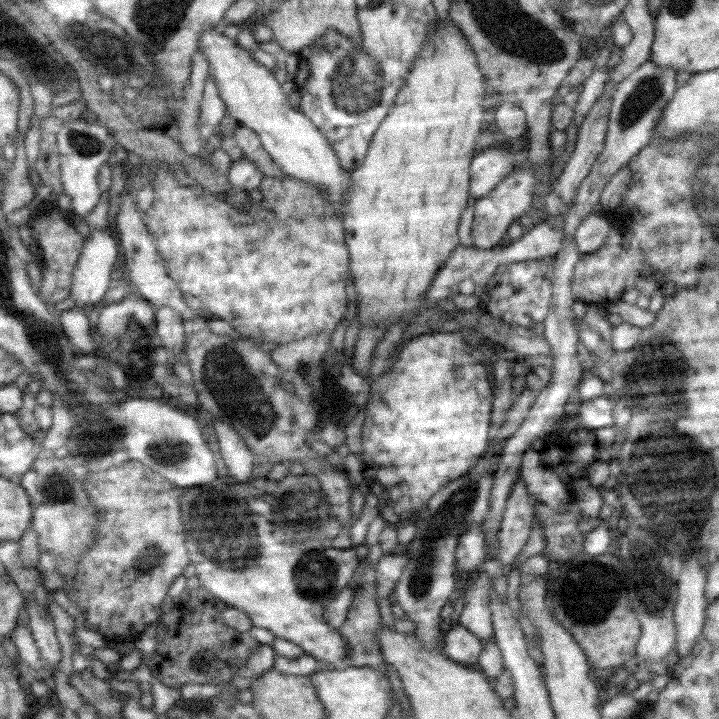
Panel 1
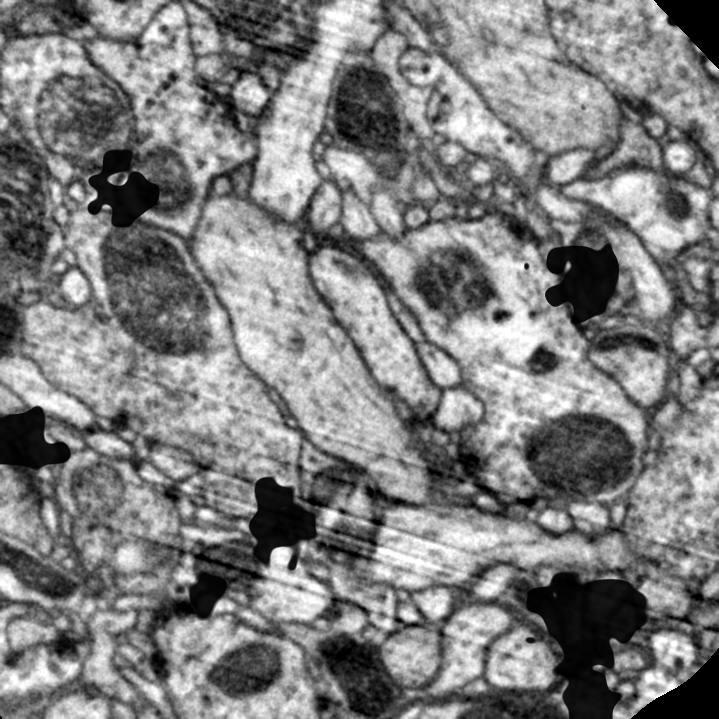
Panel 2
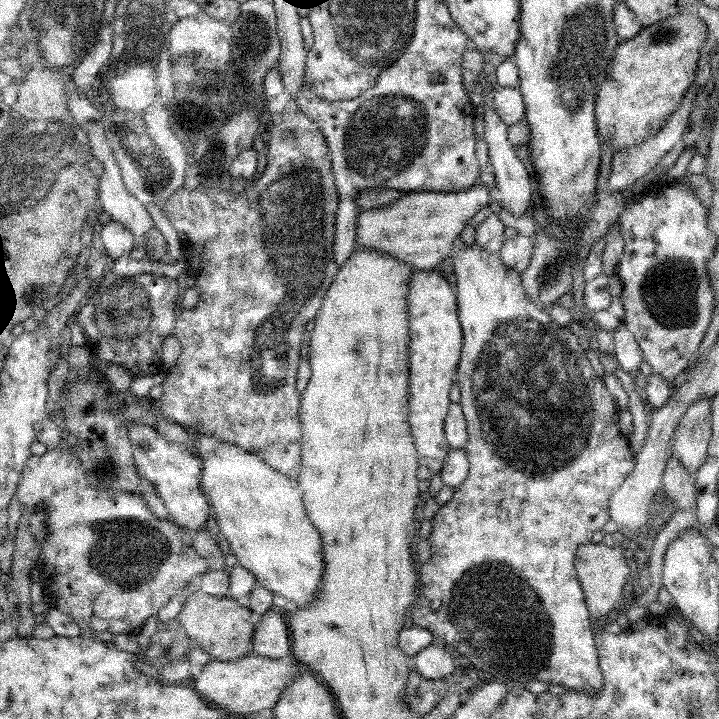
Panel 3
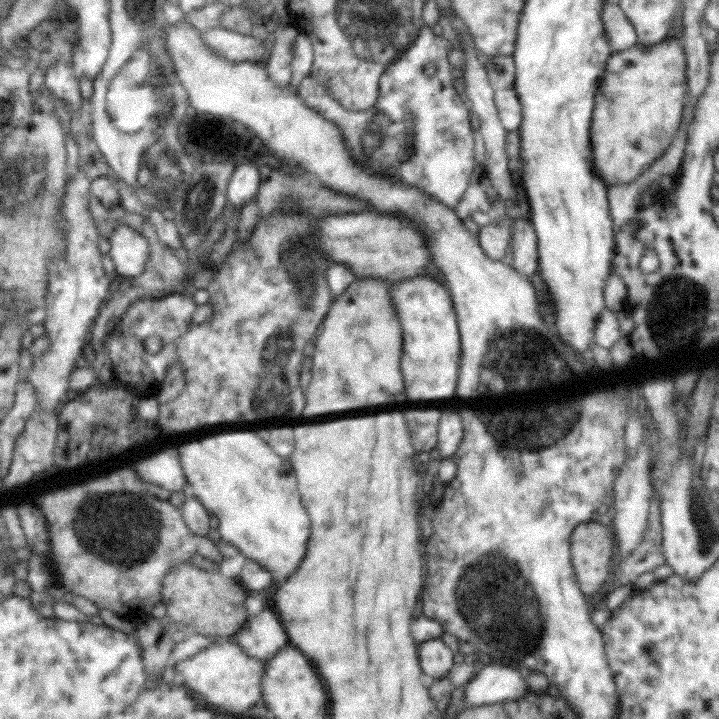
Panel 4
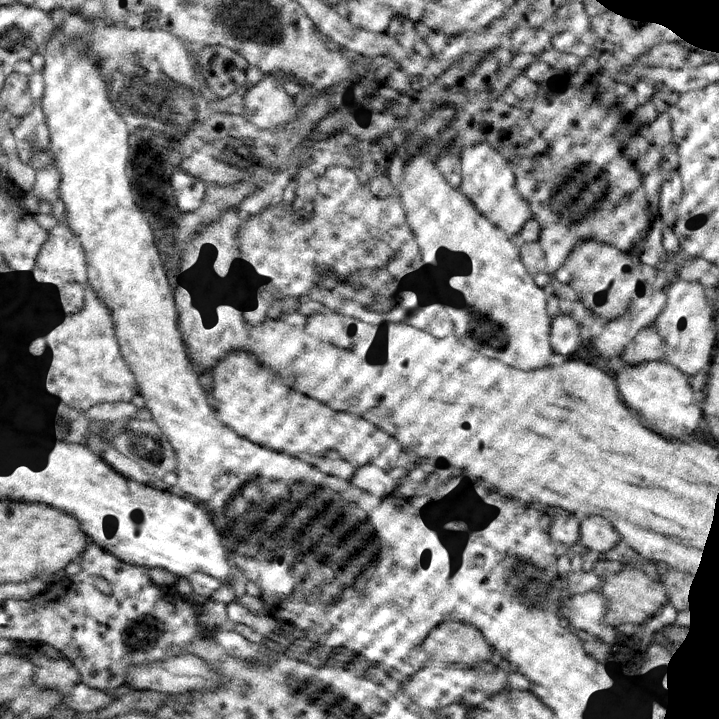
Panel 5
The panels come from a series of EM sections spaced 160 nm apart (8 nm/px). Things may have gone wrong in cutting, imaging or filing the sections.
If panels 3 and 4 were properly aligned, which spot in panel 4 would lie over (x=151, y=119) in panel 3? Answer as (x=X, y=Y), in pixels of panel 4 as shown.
(x=154, y=133)

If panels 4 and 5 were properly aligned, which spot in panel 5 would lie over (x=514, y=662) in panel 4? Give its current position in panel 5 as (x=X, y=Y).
(x=575, y=611)

